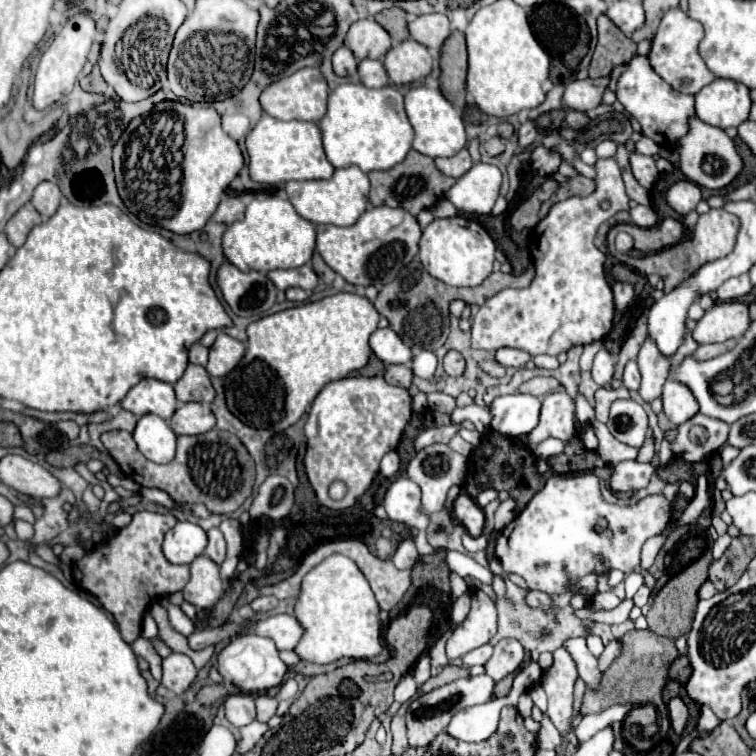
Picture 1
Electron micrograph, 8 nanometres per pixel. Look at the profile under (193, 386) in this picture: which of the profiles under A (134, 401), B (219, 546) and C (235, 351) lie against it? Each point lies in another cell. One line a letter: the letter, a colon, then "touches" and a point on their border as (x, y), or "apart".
A: touches (174, 394)
B: apart
C: touches (207, 372)

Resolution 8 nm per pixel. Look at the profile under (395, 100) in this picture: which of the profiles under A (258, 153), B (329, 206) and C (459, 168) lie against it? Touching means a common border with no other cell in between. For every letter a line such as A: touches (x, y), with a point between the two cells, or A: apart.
A: touches (324, 150)
B: touches (352, 166)
C: apart

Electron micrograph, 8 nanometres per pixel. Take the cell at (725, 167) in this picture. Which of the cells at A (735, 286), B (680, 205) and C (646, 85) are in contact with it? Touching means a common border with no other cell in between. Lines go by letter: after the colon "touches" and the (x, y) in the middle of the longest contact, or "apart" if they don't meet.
A: apart
B: touches (692, 181)
C: touches (686, 131)

